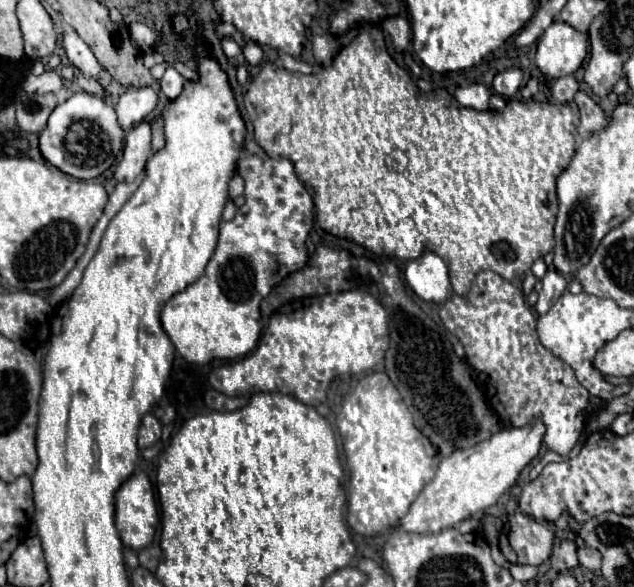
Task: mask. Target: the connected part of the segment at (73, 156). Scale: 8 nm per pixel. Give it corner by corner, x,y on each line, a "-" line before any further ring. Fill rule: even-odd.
86,91
74,93
68,101
60,103
46,129
40,133
40,151
48,163
76,179
94,179
102,175
114,161
124,143
124,131
118,125
118,117
112,105
102,97

